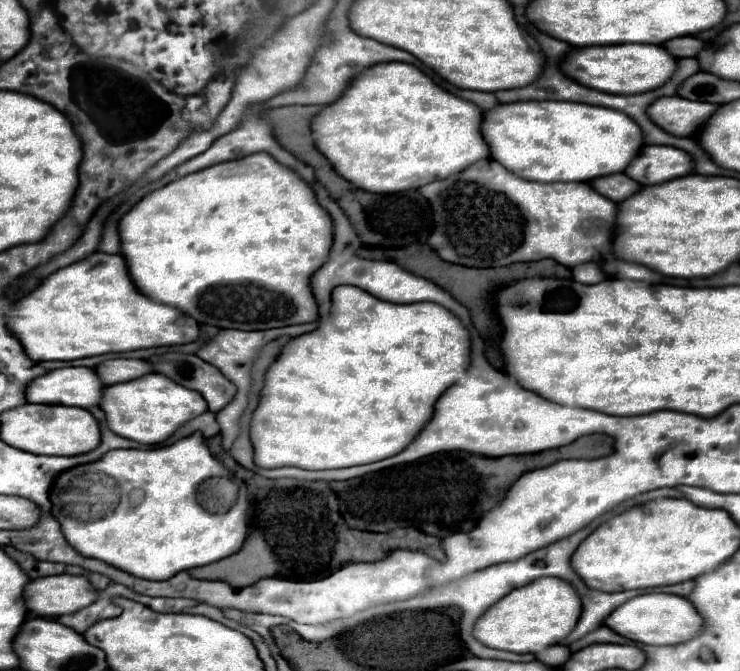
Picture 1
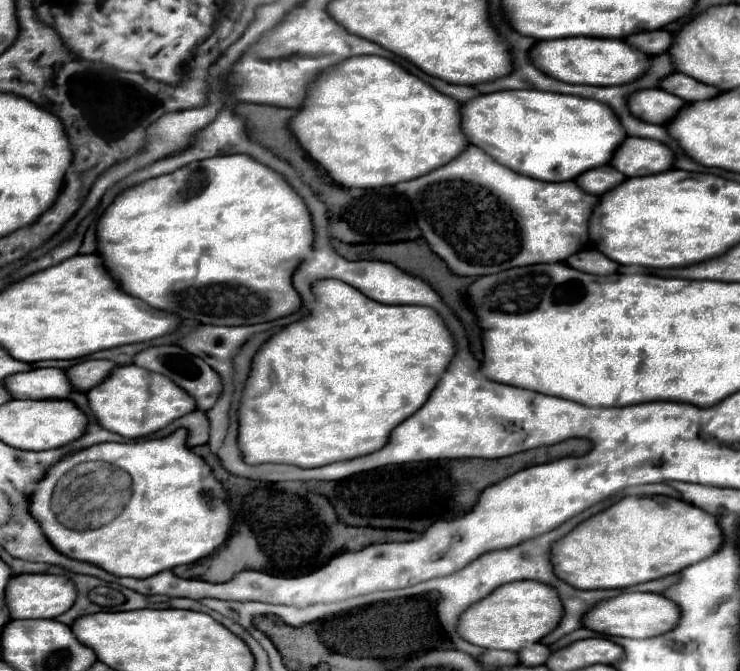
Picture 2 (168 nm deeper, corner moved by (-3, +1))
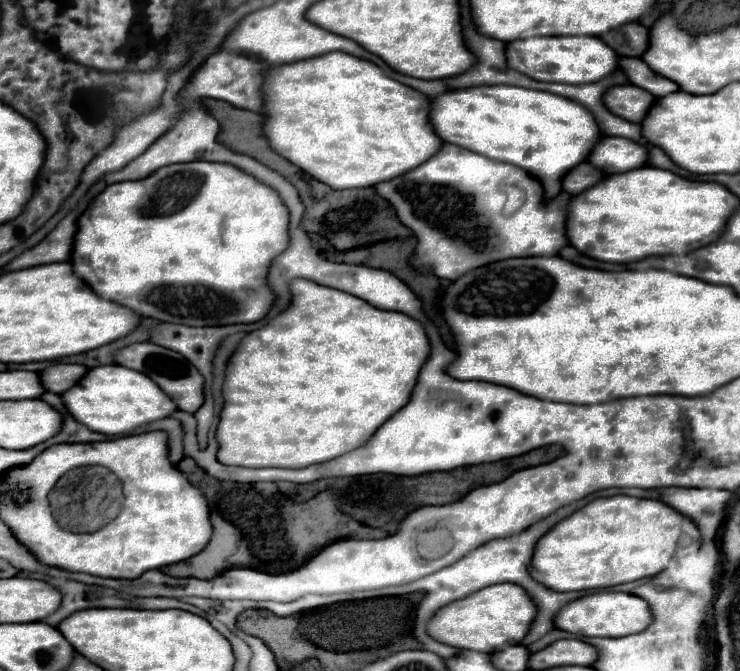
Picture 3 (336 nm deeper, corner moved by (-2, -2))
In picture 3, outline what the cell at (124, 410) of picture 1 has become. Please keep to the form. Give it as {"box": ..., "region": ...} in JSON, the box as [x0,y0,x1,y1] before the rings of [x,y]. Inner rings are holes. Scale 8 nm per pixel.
{"box":[62,364,176,436],"region":[[[118,364],[90,368],[84,374],[84,380],[76,384],[76,388],[62,394],[62,402],[78,422],[106,436],[124,436],[130,430],[146,422],[166,418],[176,410],[176,404],[172,404],[172,400],[168,400],[160,386],[154,384],[148,376]]]}

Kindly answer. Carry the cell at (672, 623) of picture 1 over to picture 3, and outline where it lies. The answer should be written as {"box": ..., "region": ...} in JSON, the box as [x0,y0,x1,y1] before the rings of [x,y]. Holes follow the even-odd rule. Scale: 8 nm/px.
{"box":[554,592,652,638],"region":[[[594,592],[582,598],[576,598],[568,602],[564,608],[560,608],[560,614],[556,614],[554,626],[576,636],[594,634],[594,636],[618,638],[618,636],[642,632],[644,628],[648,628],[650,622],[652,622],[652,614],[650,614],[648,604],[642,598],[626,594],[626,592]]]}

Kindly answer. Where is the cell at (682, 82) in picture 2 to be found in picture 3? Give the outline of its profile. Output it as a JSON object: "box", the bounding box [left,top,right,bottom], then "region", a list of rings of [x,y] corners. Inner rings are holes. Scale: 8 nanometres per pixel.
{"box":[620,56,678,98],"region":[[[620,56],[620,68],[624,70],[624,74],[628,76],[628,80],[630,80],[634,86],[652,92],[656,98],[658,98],[658,96],[666,96],[666,94],[678,90],[678,86],[676,86],[672,80],[654,74],[654,72],[648,68],[648,64],[642,62],[640,58]]]}

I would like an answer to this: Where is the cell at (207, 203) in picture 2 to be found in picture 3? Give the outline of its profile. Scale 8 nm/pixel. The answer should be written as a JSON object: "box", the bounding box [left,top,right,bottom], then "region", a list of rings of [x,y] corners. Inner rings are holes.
{"box":[70,162,288,326],"region":[[[188,162],[188,164],[164,166],[144,180],[116,182],[116,184],[106,186],[106,190],[100,192],[78,218],[78,230],[74,234],[70,264],[72,264],[72,272],[76,272],[76,276],[80,276],[98,296],[104,296],[104,300],[116,300],[116,304],[124,304],[126,308],[132,308],[140,316],[154,318],[160,322],[188,324],[188,326],[250,324],[250,322],[258,322],[260,318],[264,318],[274,302],[274,294],[266,284],[266,272],[268,272],[270,262],[280,252],[284,252],[286,246],[288,246],[288,210],[272,188],[268,188],[266,184],[258,182],[250,174],[230,164]]]}

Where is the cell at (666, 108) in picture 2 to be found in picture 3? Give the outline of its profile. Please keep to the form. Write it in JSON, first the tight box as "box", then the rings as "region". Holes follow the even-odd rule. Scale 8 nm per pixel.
{"box":[604,84,654,122],"region":[[[632,84],[612,86],[604,94],[606,108],[612,114],[616,114],[628,122],[642,122],[642,118],[650,110],[652,102],[654,102],[654,96],[650,92],[644,92],[644,88],[636,88]]]}

